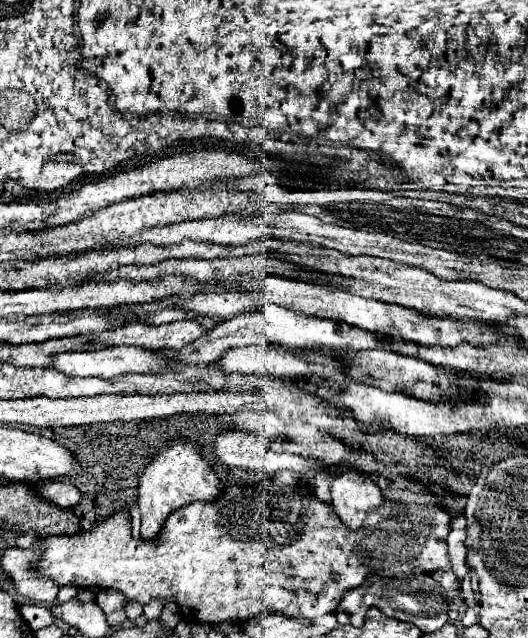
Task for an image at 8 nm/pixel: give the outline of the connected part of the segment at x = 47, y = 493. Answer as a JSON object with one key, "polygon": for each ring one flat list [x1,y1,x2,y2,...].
{"polygon":[[52,481,52,483,46,483,38,495,62,509,68,509,72,505,78,503,80,499,80,491,72,485,72,483,62,483,62,481]]}

